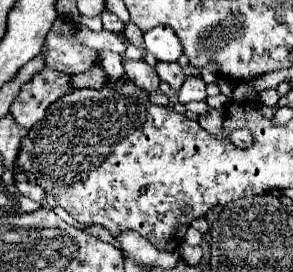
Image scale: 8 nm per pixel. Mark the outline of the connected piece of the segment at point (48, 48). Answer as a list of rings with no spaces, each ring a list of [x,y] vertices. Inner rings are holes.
[[[58,18],[52,26],[52,30],[46,36],[42,52],[46,54],[46,66],[56,68],[64,74],[80,74],[90,70],[96,60],[98,52],[90,50],[86,46],[80,46],[74,40],[74,22],[68,18]]]

